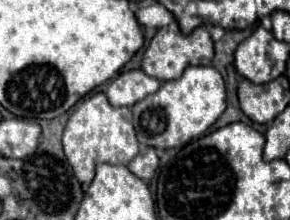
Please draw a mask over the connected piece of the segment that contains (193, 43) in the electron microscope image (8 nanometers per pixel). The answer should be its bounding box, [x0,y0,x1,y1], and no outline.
[142,21,214,81]

